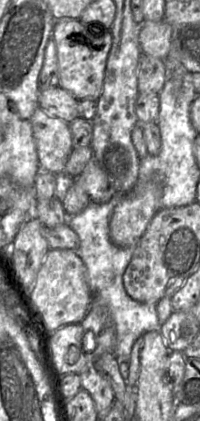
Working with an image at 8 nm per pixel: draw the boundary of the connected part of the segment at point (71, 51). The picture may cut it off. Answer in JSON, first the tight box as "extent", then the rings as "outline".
{"extent":[52,18,113,100],"outline":[[[62,18],[56,20],[52,38],[56,44],[59,86],[71,93],[77,100],[95,100],[101,95],[108,55],[113,37],[110,30],[96,38],[90,36],[89,28],[80,19]]]}

